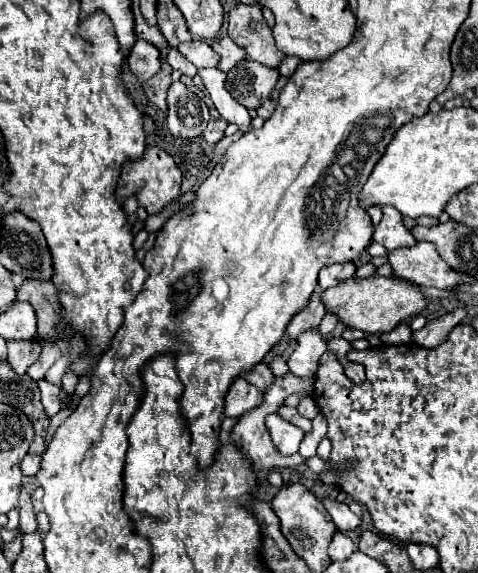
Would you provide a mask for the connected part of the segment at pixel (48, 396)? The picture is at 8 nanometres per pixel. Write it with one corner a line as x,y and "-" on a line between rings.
39,380
39,392
41,392
41,402
47,410
49,416
55,416
61,410
61,402
59,402
59,386
49,384
47,380

